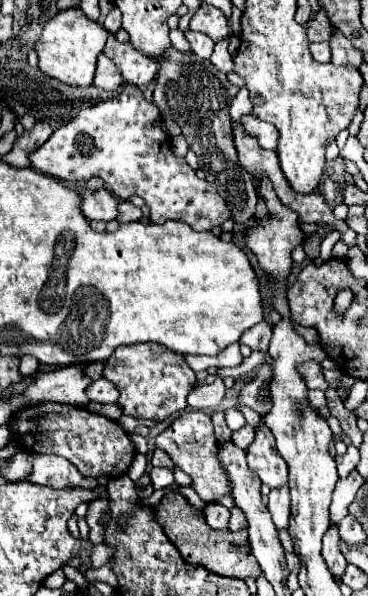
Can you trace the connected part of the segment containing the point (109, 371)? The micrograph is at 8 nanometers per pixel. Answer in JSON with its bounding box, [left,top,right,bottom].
[103,343,197,421]

